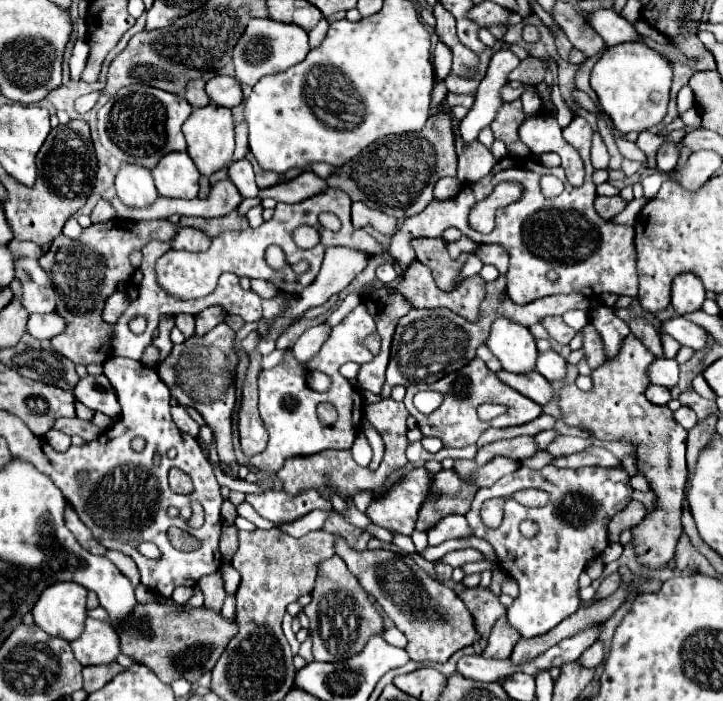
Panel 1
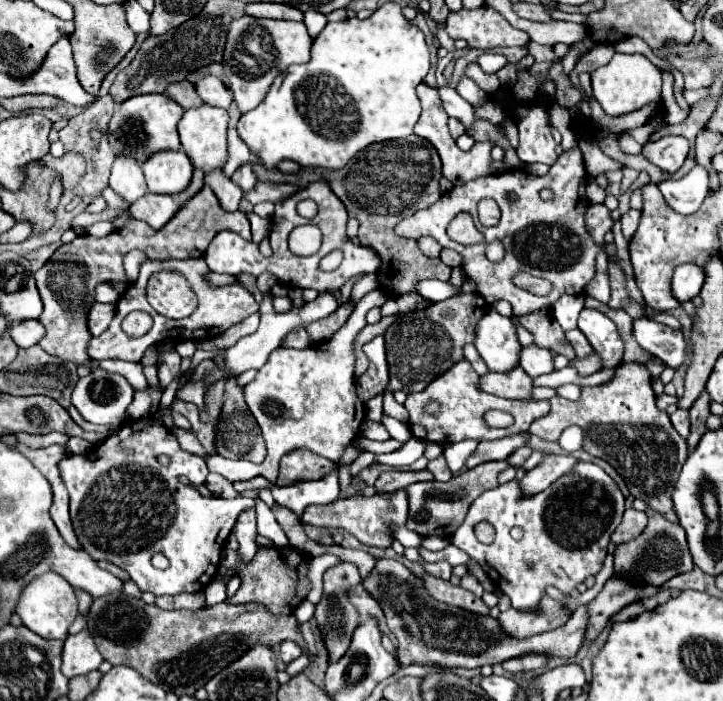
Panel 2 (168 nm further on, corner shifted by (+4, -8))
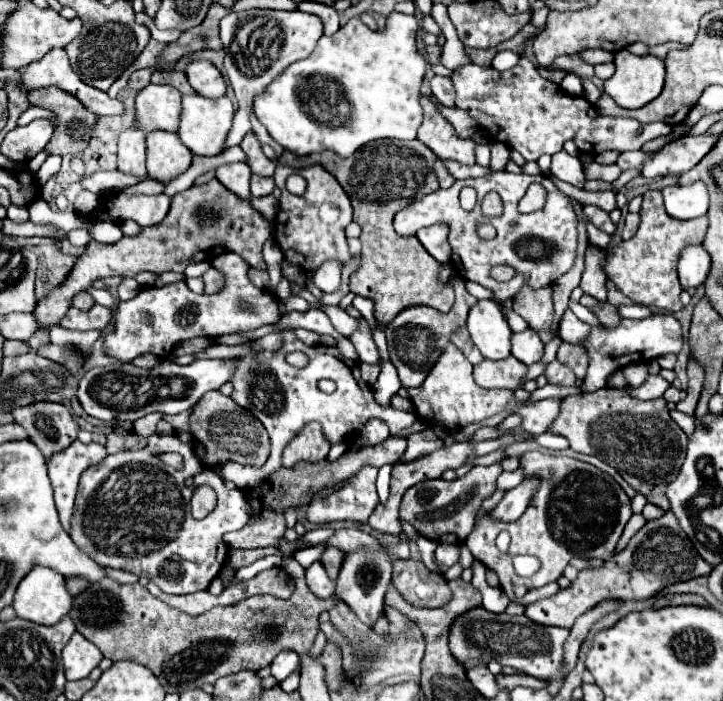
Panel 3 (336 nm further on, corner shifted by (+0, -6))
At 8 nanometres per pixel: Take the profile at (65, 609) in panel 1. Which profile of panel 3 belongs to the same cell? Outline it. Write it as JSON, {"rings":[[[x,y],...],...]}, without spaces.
{"rings":[[[35,567],[19,583],[13,607],[17,617],[37,625],[57,625],[69,615],[73,597],[67,591],[65,577],[49,567]]]}

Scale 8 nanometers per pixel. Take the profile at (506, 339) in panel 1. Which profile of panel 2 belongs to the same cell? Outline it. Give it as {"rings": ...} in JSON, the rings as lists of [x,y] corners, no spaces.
{"rings":[[[489,309],[475,327],[475,341],[481,359],[489,371],[511,371],[519,365],[519,339],[515,325],[509,317],[499,315],[495,309]]]}

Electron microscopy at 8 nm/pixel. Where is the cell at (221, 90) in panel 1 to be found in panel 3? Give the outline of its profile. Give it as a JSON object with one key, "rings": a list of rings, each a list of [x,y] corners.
{"rings":[[[193,61],[187,69],[187,79],[191,83],[191,87],[209,99],[219,99],[225,95],[227,91],[227,83],[223,79],[223,75],[219,73],[219,69],[209,63],[209,61]]]}

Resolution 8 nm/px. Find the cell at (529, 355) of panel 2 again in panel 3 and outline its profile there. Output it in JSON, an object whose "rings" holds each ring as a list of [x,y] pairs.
{"rings":[[[527,329],[523,333],[513,333],[513,339],[511,339],[511,355],[517,357],[521,363],[525,363],[527,367],[529,365],[535,365],[543,359],[543,341],[539,339],[539,335],[533,331],[533,329]]]}

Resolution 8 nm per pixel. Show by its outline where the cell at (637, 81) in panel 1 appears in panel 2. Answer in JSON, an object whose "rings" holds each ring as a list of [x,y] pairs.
{"rings":[[[615,53],[613,59],[591,73],[593,83],[593,97],[599,101],[603,111],[607,115],[625,115],[631,111],[637,111],[653,101],[661,99],[661,73],[659,69],[643,55],[627,55],[627,53]]]}

